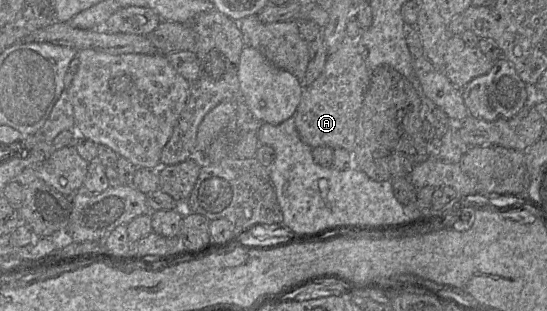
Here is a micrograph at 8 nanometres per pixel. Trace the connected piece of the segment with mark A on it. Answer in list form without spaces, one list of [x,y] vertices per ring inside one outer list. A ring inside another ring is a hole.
[[[345,36],[338,48],[328,54],[319,77],[303,87],[294,119],[301,140],[311,148],[329,146],[354,150],[358,115],[371,75],[355,39]]]

